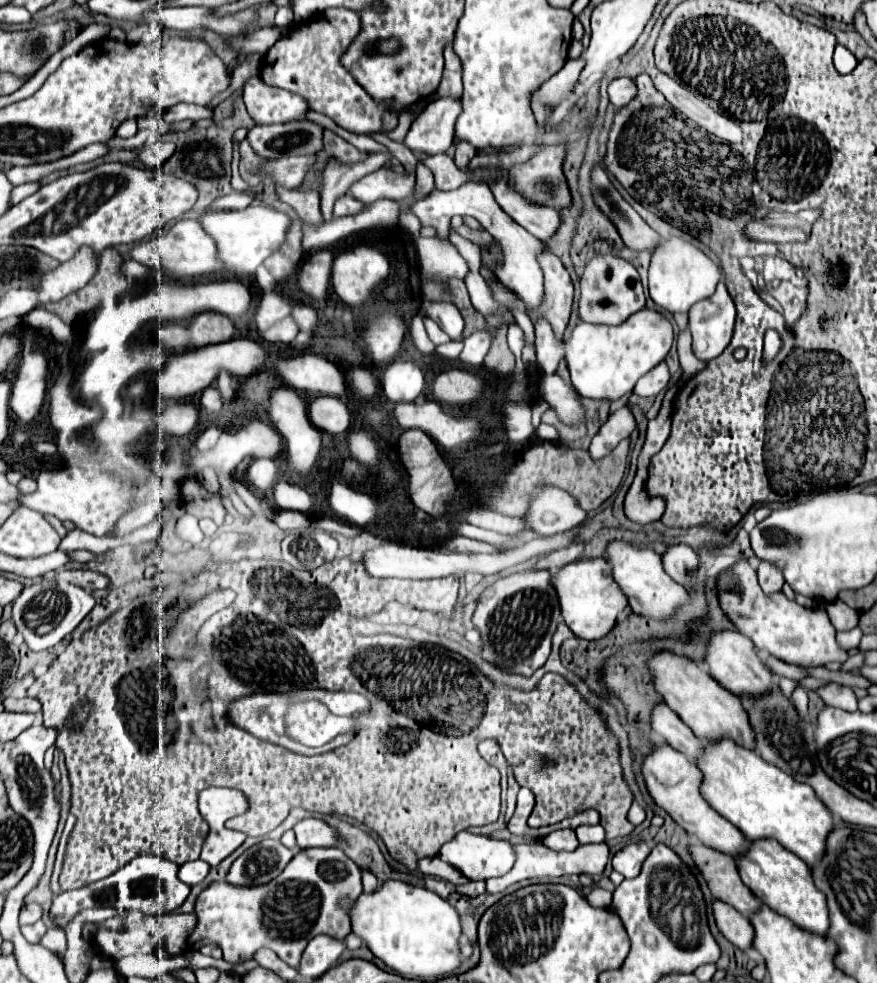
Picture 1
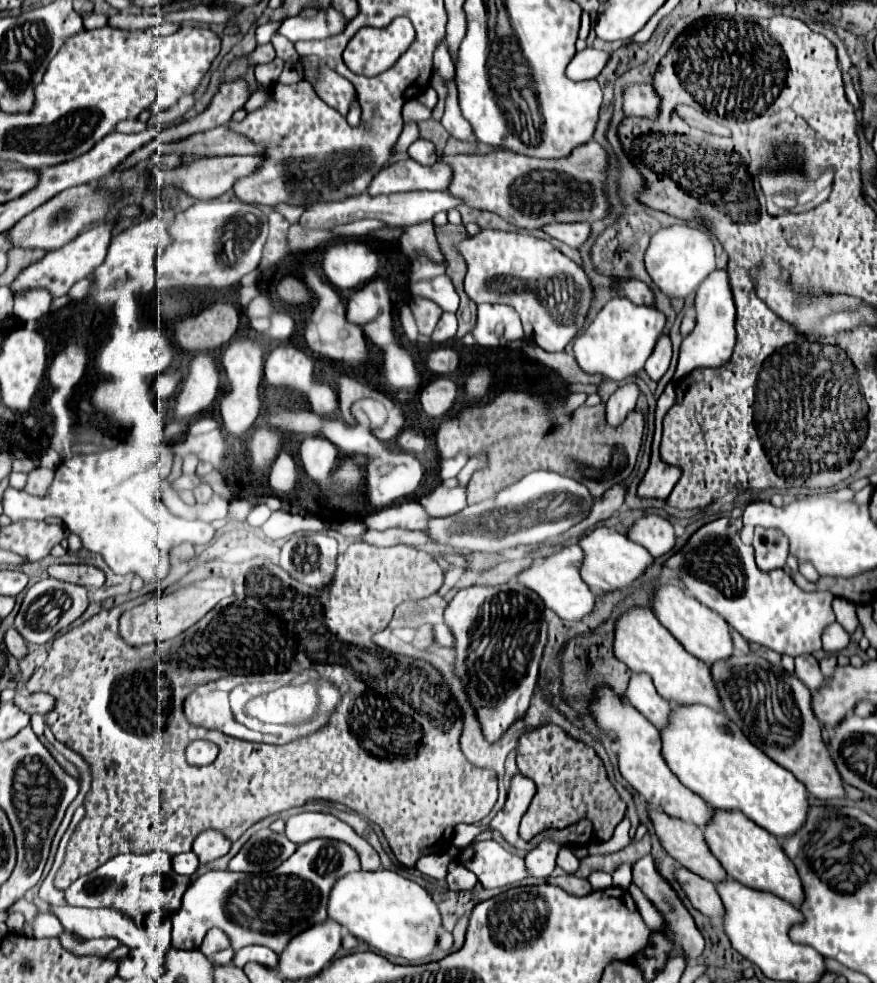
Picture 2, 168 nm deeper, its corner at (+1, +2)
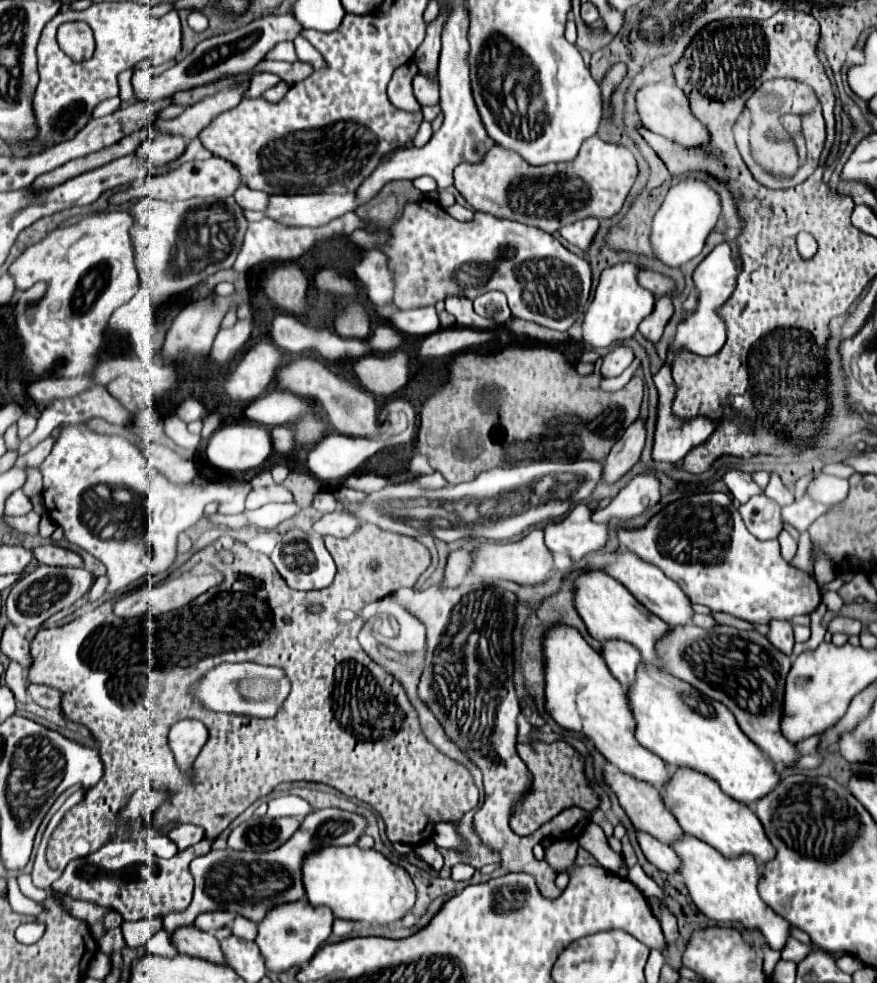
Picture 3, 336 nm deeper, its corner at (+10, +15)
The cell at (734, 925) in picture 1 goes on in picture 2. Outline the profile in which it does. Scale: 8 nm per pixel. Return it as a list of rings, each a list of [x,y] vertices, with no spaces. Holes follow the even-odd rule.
[[[677,866],[677,880],[681,884],[681,888],[685,890],[685,894],[689,896],[691,904],[705,916],[709,916],[715,924],[723,922],[723,914],[725,914],[725,906],[721,902],[721,898],[717,896],[717,888],[713,882],[689,872],[683,866]]]

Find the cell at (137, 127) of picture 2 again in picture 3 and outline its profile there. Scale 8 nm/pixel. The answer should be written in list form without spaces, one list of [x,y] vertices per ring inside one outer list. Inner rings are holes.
[[[114,97],[114,99],[106,99],[106,101],[102,101],[100,105],[96,105],[96,109],[94,109],[94,113],[92,113],[92,119],[110,115],[110,113],[114,113],[118,107],[120,107],[120,99],[118,99],[118,97]]]

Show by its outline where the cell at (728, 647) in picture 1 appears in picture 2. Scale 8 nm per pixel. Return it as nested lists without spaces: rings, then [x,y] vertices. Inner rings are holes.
[[[659,586],[659,588],[655,588],[653,606],[655,606],[655,614],[657,614],[659,622],[683,644],[683,648],[689,654],[693,654],[707,666],[713,666],[715,662],[725,660],[735,654],[729,624],[719,614],[715,614],[713,610],[709,610],[707,606],[697,602],[691,594],[685,594],[677,586]]]

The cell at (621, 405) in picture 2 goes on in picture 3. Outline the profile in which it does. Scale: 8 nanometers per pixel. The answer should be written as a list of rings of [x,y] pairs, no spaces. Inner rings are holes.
[[[614,345],[602,357],[602,375],[604,377],[618,377],[630,363],[634,361],[634,351],[628,345]]]

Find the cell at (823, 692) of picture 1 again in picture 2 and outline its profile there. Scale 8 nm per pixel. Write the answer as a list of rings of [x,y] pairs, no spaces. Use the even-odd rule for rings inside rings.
[[[803,654],[795,658],[795,674],[797,678],[811,690],[819,690],[825,684],[825,676],[819,670],[819,662],[811,654]]]

